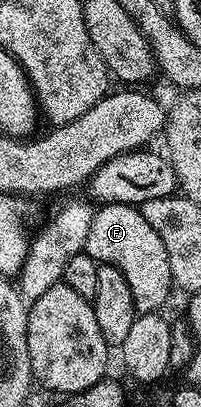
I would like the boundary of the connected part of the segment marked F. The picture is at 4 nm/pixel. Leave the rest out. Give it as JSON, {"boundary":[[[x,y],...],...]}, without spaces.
{"boundary":[[[100,204],[89,227],[85,252],[100,265],[112,265],[121,271],[133,293],[138,314],[159,313],[173,294],[169,255],[163,237],[153,231],[148,214],[136,206]]]}

